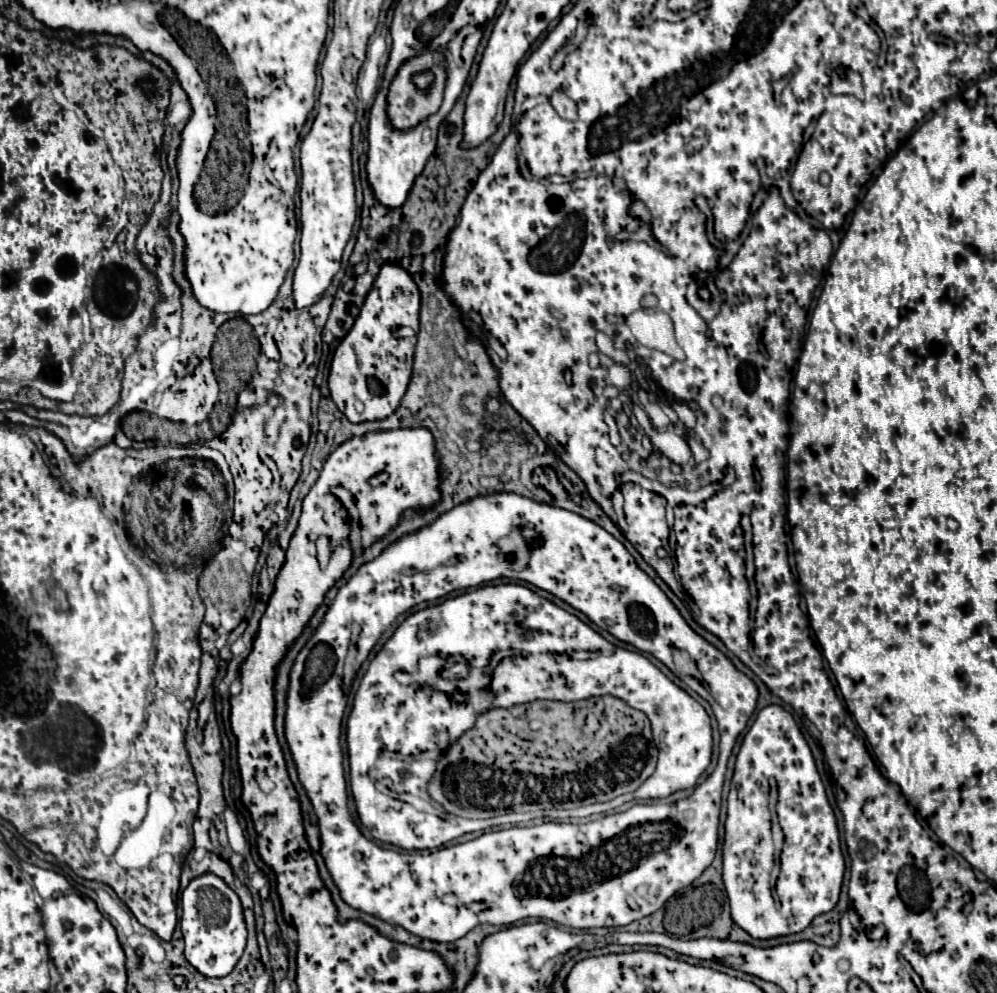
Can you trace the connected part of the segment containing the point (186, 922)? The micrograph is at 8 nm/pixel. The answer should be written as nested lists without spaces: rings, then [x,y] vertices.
[[[206,872],[190,880],[180,894],[180,928],[186,942],[186,960],[204,976],[228,976],[246,948],[246,922],[236,892],[216,874]]]

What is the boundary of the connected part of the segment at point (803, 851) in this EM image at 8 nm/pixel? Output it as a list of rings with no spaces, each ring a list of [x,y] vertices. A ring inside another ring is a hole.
[[[766,706],[758,712],[752,728],[744,736],[728,794],[724,886],[730,898],[732,920],[752,938],[772,938],[802,932],[814,916],[830,912],[836,906],[842,878],[844,856],[840,848],[840,834],[812,752],[792,714],[782,706]],[[770,778],[774,778],[778,786],[776,812],[786,838],[784,852],[780,854],[780,876],[776,882],[780,906],[776,908],[769,881],[775,864],[771,813],[768,808]],[[782,910],[788,912],[788,918],[780,916]]]

